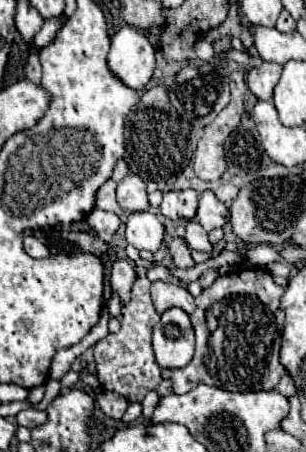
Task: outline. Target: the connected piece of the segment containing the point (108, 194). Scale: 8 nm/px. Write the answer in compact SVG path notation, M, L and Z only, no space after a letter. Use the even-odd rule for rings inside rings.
M106 180L104 186L98 190L98 194L96 194L96 208L110 210L110 212L122 216L124 210L116 202L116 182L114 180Z

